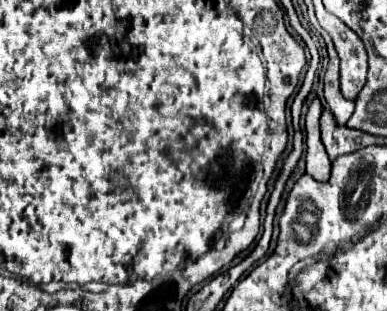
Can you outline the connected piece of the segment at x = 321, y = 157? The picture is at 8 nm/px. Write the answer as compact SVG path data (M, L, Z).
M314 97L306 113L306 173L318 181L328 181L330 159L320 139L320 129L318 129L320 111L322 111L322 103L318 97Z

